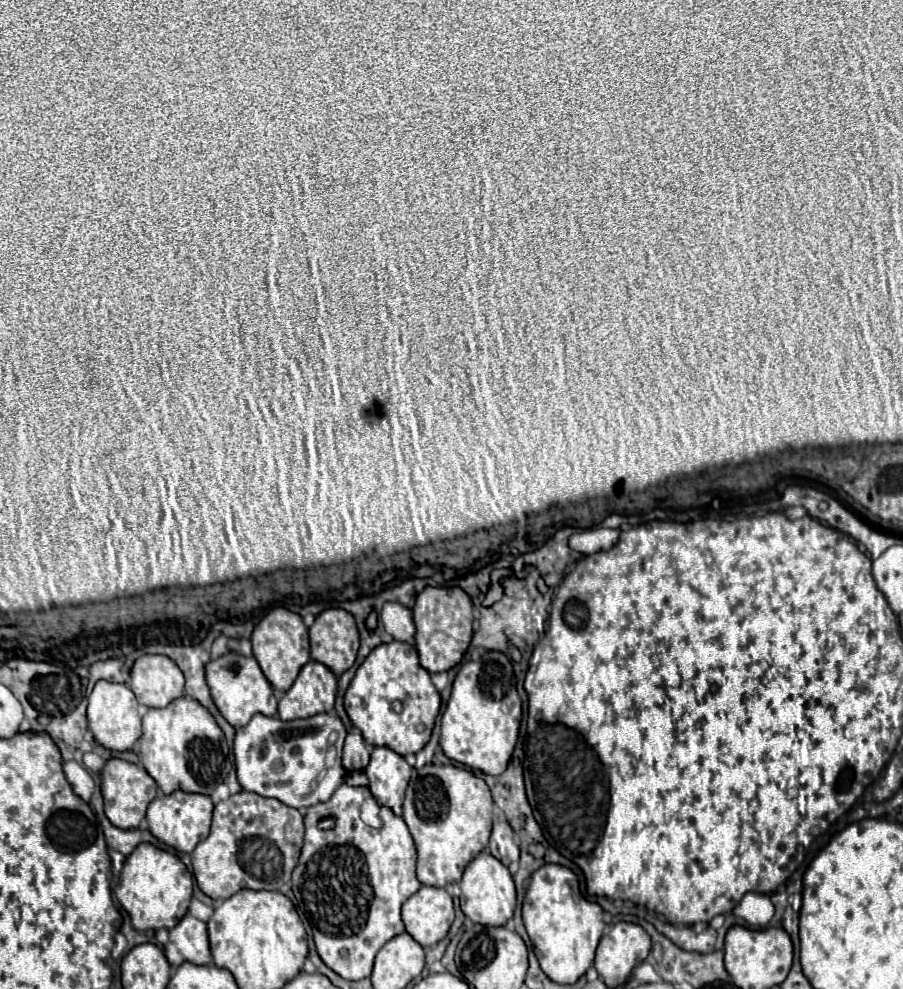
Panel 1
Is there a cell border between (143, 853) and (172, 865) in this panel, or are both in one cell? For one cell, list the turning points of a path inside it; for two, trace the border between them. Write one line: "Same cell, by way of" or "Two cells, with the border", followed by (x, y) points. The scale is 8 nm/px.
Same cell, by way of (163, 876)

